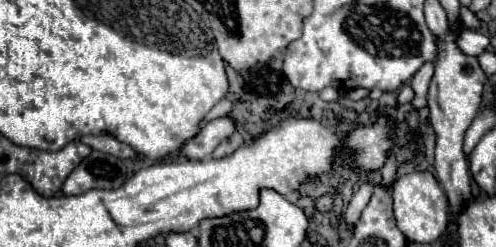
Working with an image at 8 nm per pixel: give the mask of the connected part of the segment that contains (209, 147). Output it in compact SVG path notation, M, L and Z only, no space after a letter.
M220 117L214 119L210 123L206 123L202 127L202 131L192 137L184 147L182 147L182 155L186 155L188 159L206 159L212 155L212 151L226 141L232 133L236 131L236 123L230 117Z

